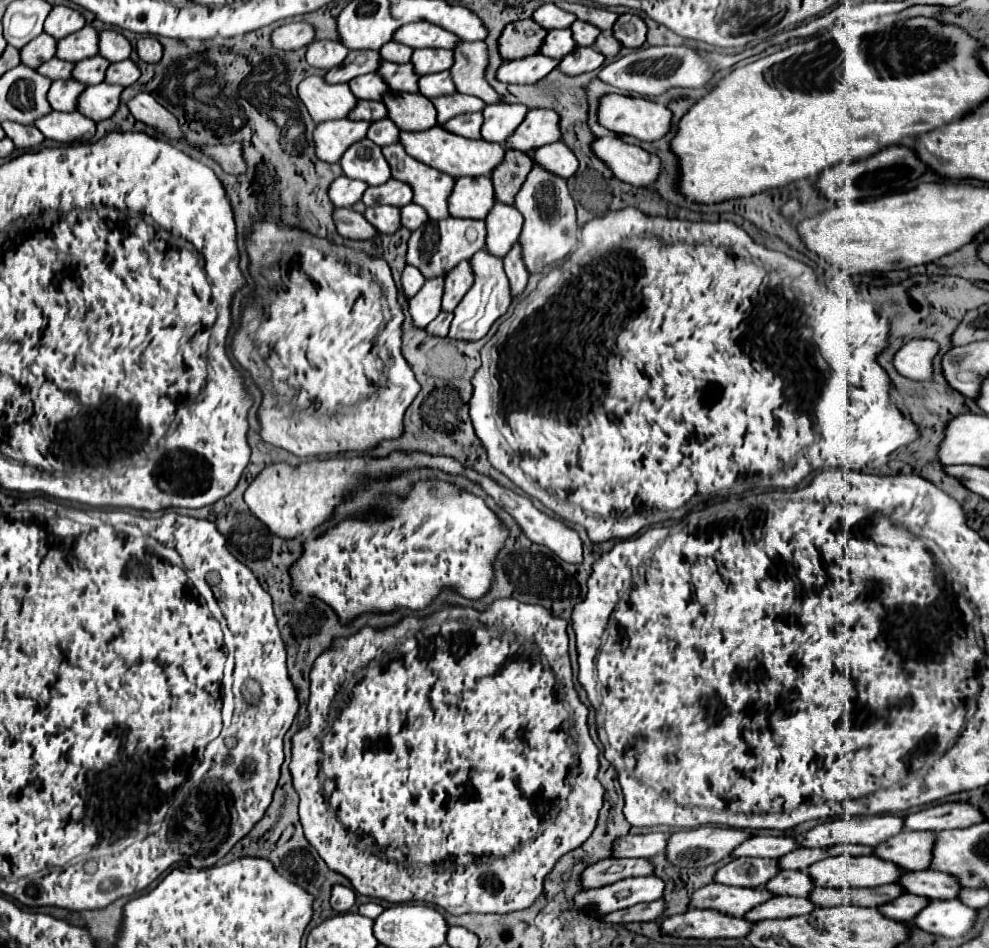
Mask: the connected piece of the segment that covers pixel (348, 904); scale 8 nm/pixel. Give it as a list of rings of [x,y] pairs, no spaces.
[[[333,886],[331,906],[337,912],[349,912],[355,906],[355,892],[351,888],[347,888],[347,886]]]

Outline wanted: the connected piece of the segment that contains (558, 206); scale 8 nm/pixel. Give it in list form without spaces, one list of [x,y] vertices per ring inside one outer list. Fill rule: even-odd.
[[[535,162],[525,184],[517,192],[515,208],[525,218],[519,242],[523,246],[523,260],[529,272],[543,272],[543,268],[563,260],[577,244],[579,226],[575,220],[575,202],[569,194],[565,178],[557,178],[555,174],[549,174],[549,170],[541,170]]]

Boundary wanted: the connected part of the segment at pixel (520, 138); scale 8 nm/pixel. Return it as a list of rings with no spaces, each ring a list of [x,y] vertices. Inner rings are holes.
[[[545,108],[529,110],[527,118],[507,140],[507,148],[527,152],[531,148],[539,148],[539,146],[557,142],[557,140],[561,140],[559,122],[561,122],[561,116],[555,110],[545,110]]]

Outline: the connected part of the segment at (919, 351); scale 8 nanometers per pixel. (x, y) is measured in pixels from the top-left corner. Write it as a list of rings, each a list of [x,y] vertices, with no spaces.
[[[911,340],[895,354],[895,368],[911,380],[931,380],[933,360],[939,354],[939,344],[933,340]]]

